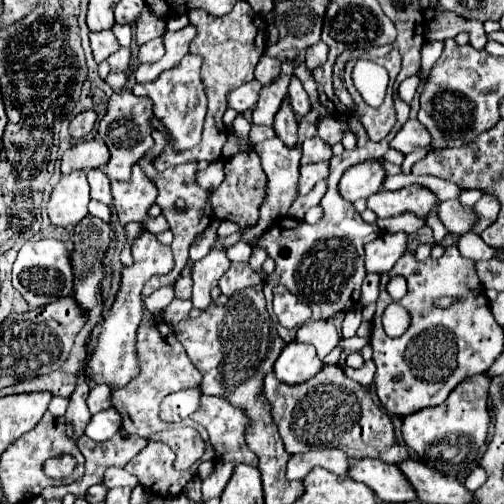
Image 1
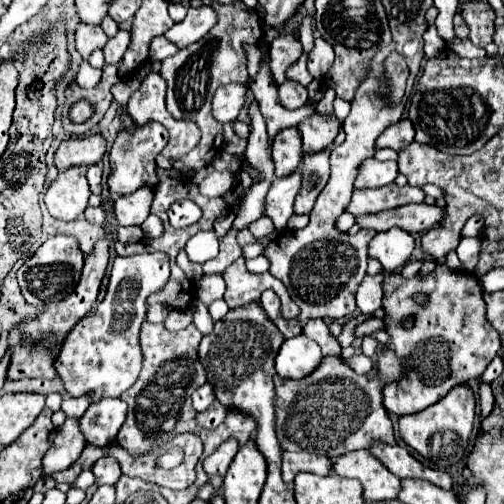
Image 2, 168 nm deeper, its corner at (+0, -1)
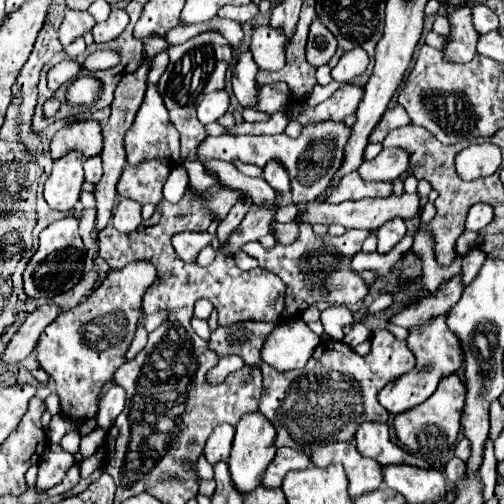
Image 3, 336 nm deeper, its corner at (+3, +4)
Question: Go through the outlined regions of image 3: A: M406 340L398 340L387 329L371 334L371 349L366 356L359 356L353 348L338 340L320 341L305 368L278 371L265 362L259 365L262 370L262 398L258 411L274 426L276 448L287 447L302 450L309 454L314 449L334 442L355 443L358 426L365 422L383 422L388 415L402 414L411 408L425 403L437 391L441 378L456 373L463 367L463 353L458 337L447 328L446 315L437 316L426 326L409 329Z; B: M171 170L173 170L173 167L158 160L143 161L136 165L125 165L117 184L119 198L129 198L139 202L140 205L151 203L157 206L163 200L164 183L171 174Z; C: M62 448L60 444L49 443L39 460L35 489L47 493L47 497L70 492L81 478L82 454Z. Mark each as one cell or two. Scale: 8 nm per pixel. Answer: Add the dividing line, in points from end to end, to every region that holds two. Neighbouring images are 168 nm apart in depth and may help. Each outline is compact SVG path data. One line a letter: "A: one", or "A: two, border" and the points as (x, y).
A: two, border (406, 340), (414, 356), (413, 367), (391, 380), (377, 394), (377, 400), (389, 413)
B: one
C: two, border (73, 452), (73, 463), (67, 469), (63, 478), (50, 487), (47, 492)

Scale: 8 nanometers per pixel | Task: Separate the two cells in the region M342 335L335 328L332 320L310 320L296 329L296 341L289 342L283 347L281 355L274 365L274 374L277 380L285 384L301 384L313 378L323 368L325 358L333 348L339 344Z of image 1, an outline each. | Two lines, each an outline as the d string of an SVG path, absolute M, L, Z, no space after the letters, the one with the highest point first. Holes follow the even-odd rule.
M310 320L296 329L296 341L315 347L319 358L325 358L339 344L342 335L332 320Z
M292 341L283 347L275 362L274 374L280 382L295 385L313 378L323 366L313 345Z

